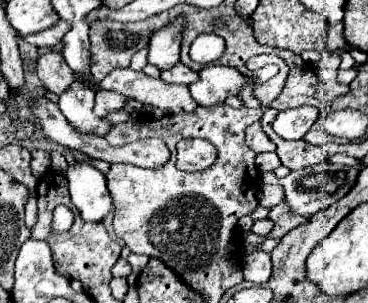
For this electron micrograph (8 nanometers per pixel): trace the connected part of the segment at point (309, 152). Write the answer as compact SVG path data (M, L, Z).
M267 110L263 116L261 116L261 126L263 126L263 132L269 136L269 140L277 146L277 156L281 158L283 166L287 166L289 170L299 170L299 168L307 168L307 166L313 166L313 164L319 164L319 162L325 162L327 154L319 148L319 146L313 146L305 140L297 140L297 142L289 142L289 140L283 140L279 138L271 124L275 120L277 112L275 110Z

